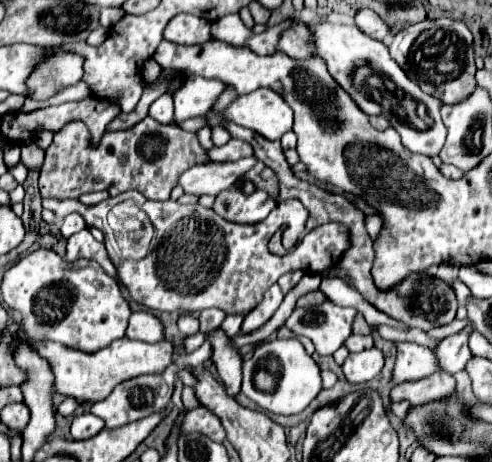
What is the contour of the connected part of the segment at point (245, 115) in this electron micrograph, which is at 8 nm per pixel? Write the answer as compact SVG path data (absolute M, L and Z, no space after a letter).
M259 88L251 94L245 94L245 96L237 96L227 108L223 108L221 112L217 110L211 110L207 114L203 114L203 118L207 120L207 126L209 128L215 128L215 126L225 126L229 122L237 124L237 126L243 126L243 128L249 128L257 134L261 134L263 138L269 138L269 140L279 140L285 132L291 130L293 126L293 110L289 108L289 104L273 90L269 88Z

